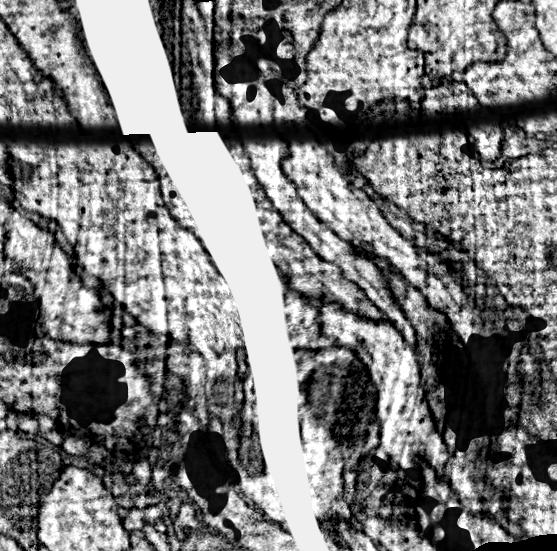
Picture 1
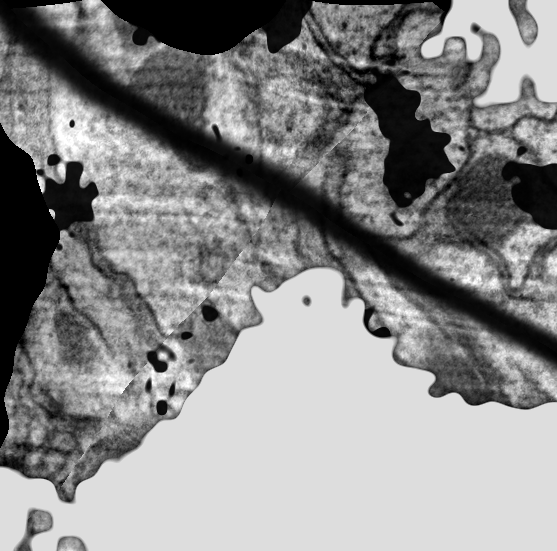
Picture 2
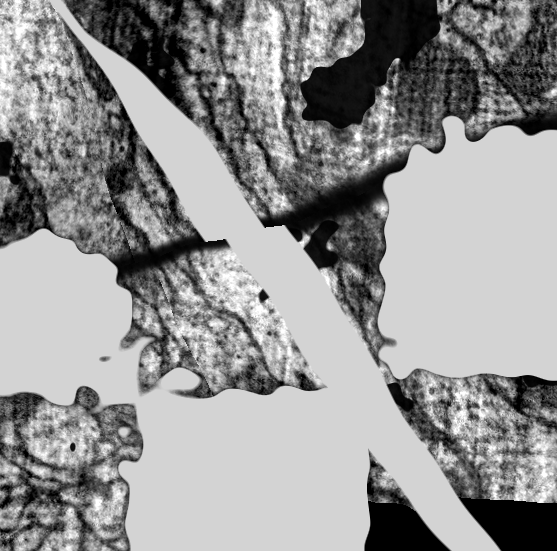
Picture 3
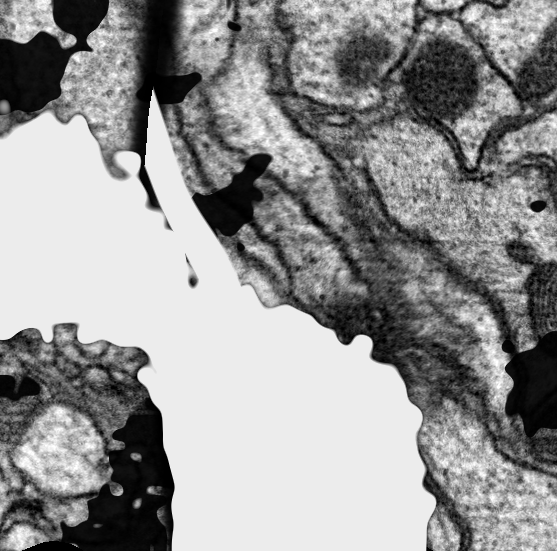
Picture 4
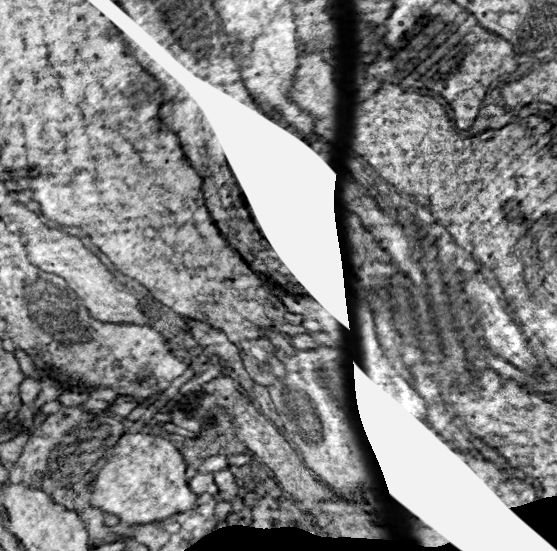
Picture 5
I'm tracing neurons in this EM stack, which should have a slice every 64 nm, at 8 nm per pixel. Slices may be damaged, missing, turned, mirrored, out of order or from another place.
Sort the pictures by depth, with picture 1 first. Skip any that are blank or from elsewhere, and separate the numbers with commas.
1, 5, 4, 2, 3

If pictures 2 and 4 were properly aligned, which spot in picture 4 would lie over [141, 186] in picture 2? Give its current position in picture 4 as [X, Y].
[101, 103]

